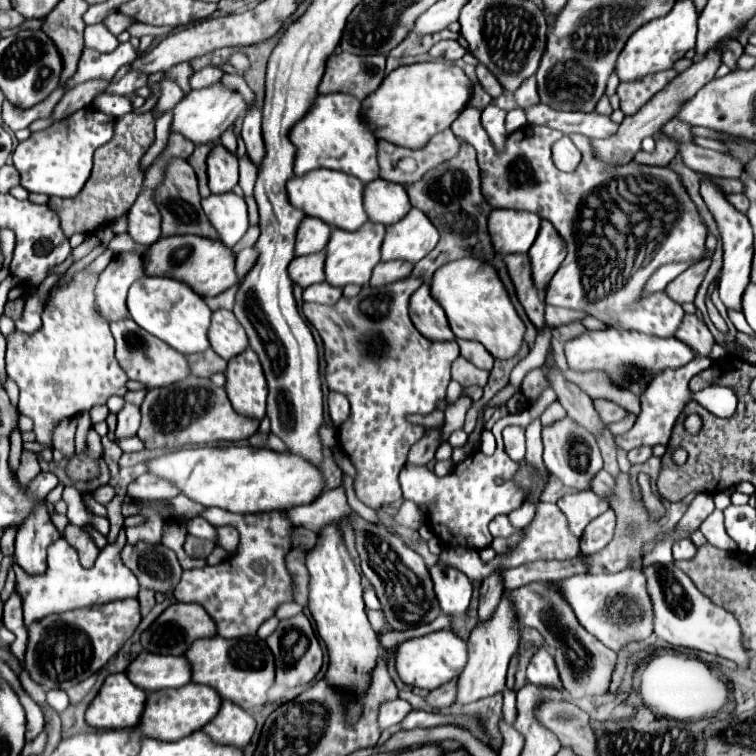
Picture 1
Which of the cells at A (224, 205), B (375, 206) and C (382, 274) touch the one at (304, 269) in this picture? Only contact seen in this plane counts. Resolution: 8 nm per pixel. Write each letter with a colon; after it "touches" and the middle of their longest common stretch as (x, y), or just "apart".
A: apart
B: apart
C: apart

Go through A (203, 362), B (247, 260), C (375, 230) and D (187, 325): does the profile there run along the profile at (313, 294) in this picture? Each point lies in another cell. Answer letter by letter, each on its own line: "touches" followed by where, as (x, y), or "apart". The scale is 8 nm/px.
A: apart
B: apart
C: touches (333, 285)
D: apart

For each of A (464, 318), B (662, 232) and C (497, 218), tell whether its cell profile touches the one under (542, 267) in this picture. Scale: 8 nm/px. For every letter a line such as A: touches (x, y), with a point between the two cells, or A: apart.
A: apart
B: touches (566, 251)
C: touches (536, 236)

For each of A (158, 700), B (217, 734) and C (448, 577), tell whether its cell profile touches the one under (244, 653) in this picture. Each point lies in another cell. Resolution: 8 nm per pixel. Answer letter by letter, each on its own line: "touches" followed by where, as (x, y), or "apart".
A: touches (208, 686)
B: touches (237, 705)
C: apart

